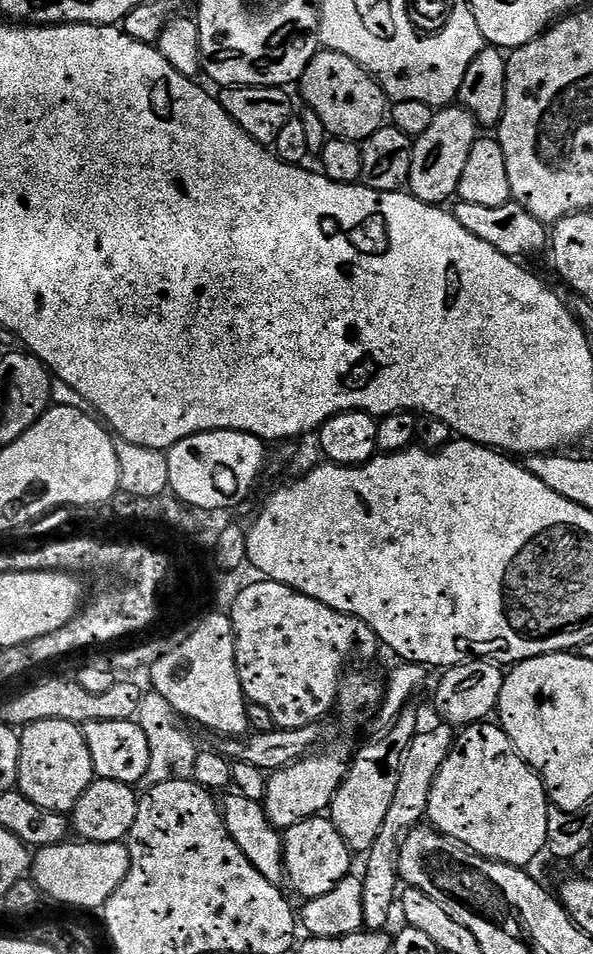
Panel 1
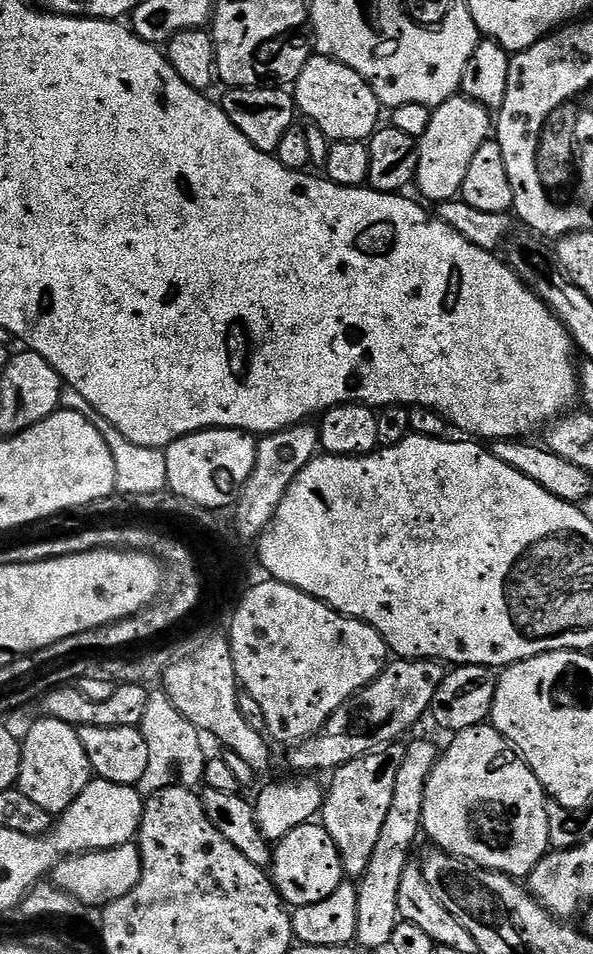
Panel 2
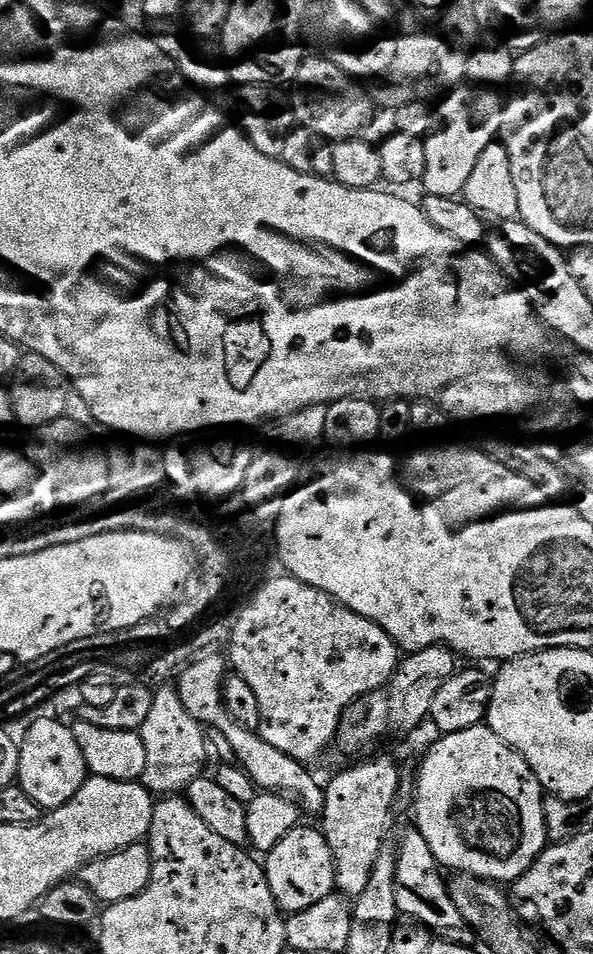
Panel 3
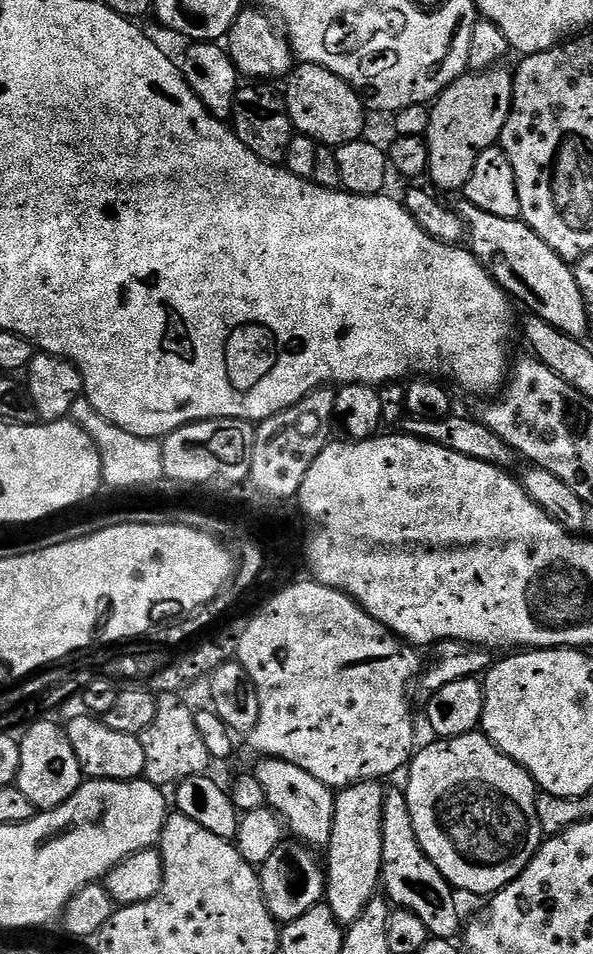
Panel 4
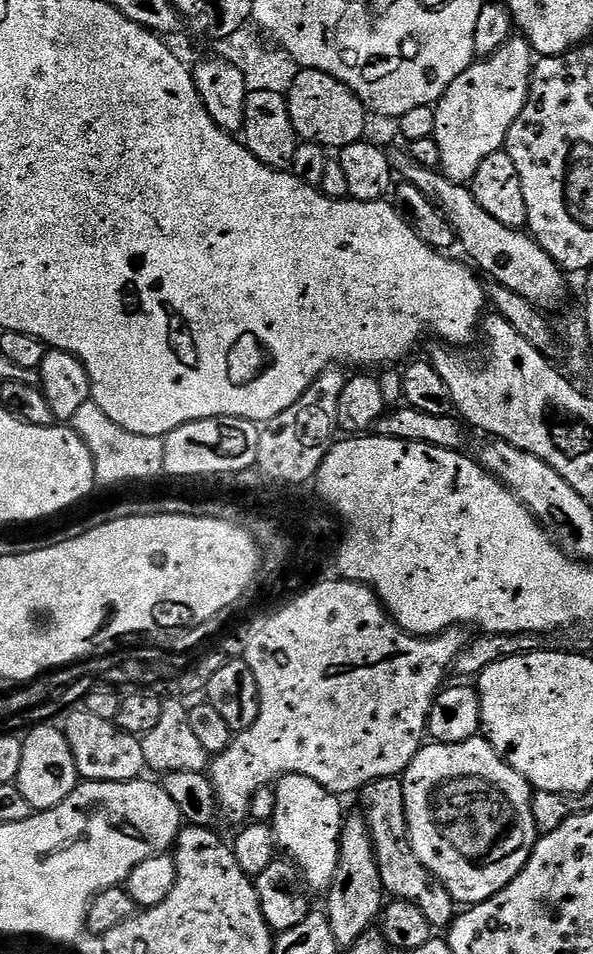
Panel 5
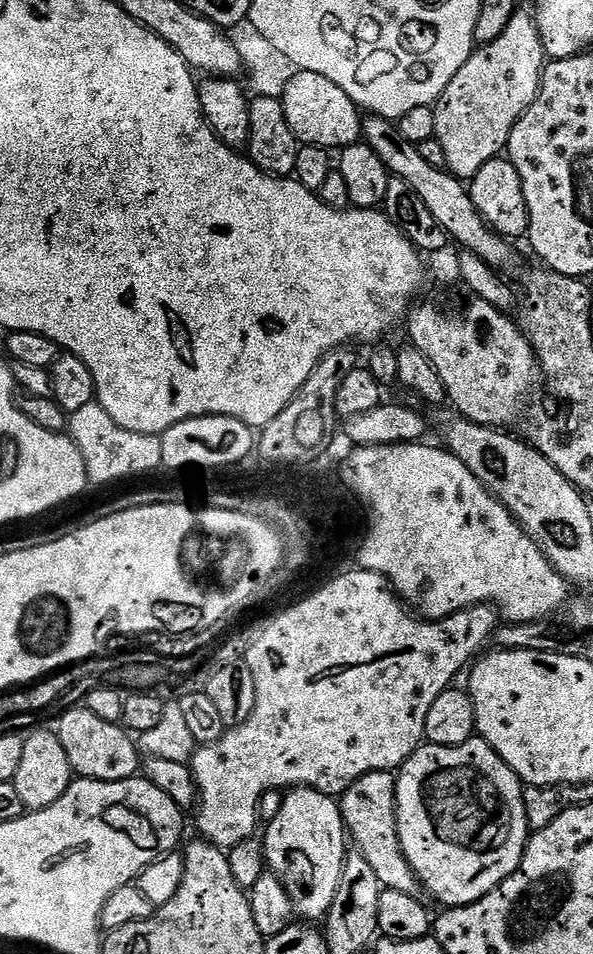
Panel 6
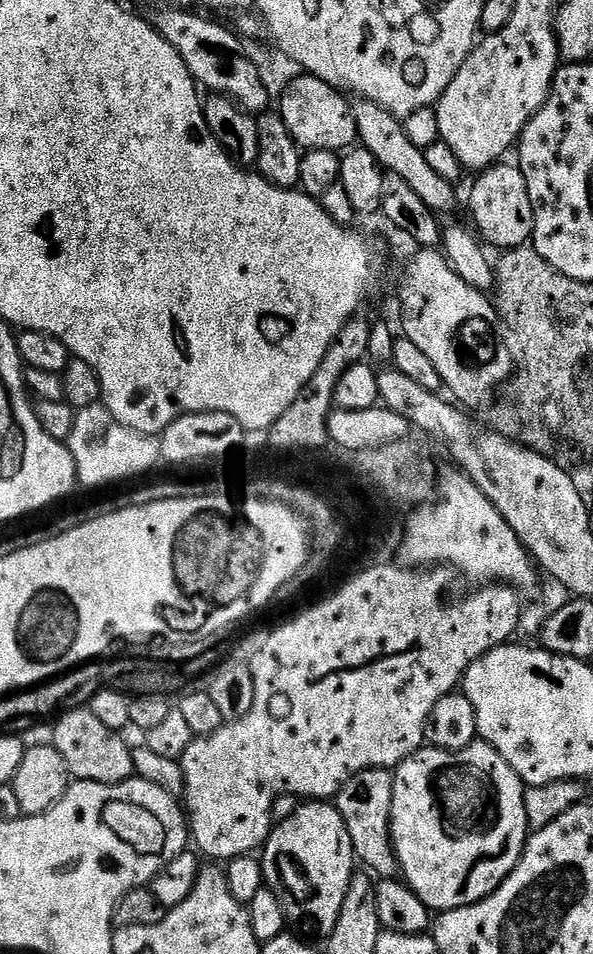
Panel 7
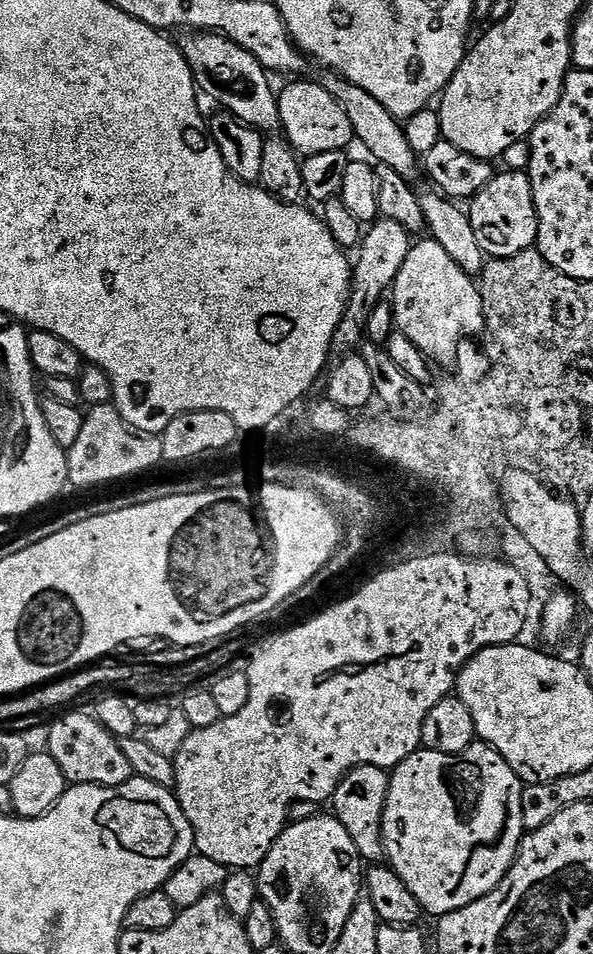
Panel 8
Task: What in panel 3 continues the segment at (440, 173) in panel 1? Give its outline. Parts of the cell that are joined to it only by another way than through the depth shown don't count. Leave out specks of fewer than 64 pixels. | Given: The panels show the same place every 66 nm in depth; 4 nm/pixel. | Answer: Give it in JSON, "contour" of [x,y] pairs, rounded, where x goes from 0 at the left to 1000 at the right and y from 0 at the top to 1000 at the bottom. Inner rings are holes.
{"contour":[[[769,90],[739,109],[739,126],[749,131],[737,133],[715,147],[718,176],[712,188],[715,201],[725,205],[767,205],[781,202],[786,190],[799,178],[806,165],[820,153],[838,150],[847,132],[852,106],[843,105],[841,95],[823,90]]]}

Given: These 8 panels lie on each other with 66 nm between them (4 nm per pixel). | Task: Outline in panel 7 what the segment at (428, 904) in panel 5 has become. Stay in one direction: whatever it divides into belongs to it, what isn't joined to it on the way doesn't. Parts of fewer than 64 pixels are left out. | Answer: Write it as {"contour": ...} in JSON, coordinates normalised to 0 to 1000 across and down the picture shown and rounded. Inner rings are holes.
{"contour":[[[619,805],[614,809],[597,811],[597,816],[590,816],[590,820],[583,820],[563,835],[565,845],[577,853],[577,862],[583,862],[602,903],[622,915],[641,920],[661,920],[675,914],[658,874],[661,814],[663,810],[656,806]]]}

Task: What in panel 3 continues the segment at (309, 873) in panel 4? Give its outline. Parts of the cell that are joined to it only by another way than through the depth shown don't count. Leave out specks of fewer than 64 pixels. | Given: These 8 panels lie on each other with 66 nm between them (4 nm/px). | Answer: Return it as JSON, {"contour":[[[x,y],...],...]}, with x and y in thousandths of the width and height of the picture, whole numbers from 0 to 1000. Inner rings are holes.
{"contour":[[[503,866],[489,870],[489,874],[482,874],[482,878],[476,878],[469,887],[462,887],[462,891],[449,894],[442,906],[455,925],[455,937],[462,937],[465,949],[481,958],[518,954],[523,950],[543,945],[543,941],[567,935],[563,895],[556,891],[556,883],[550,883],[538,867],[513,867]]]}

